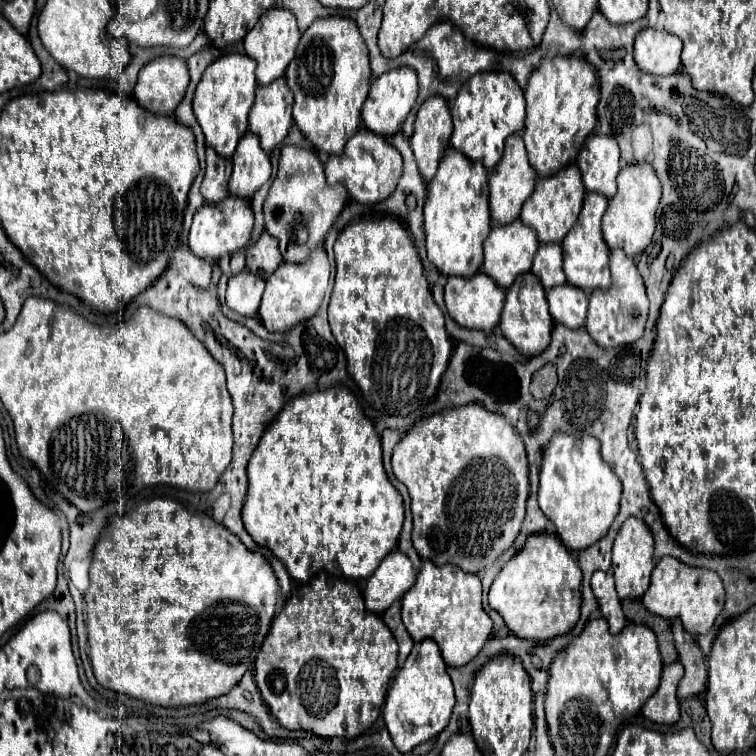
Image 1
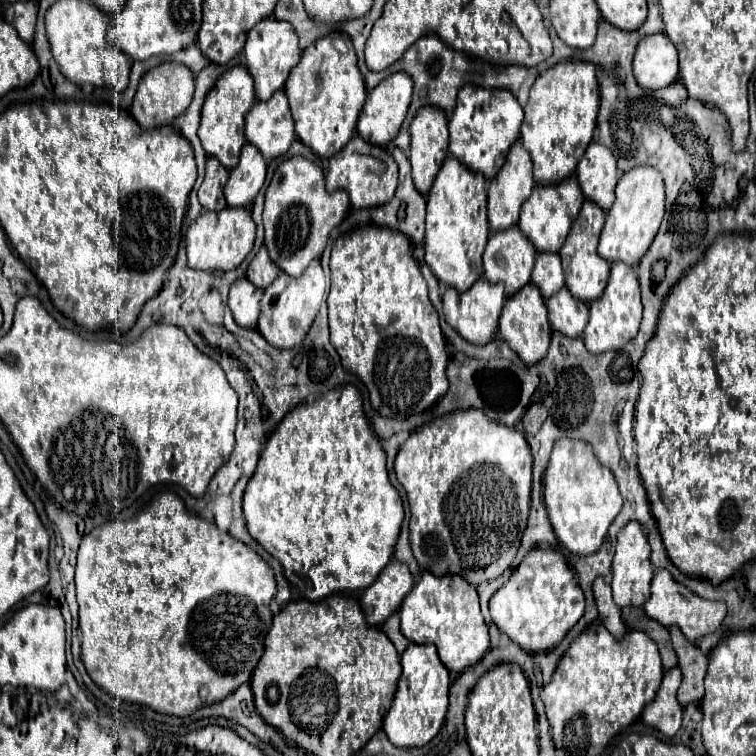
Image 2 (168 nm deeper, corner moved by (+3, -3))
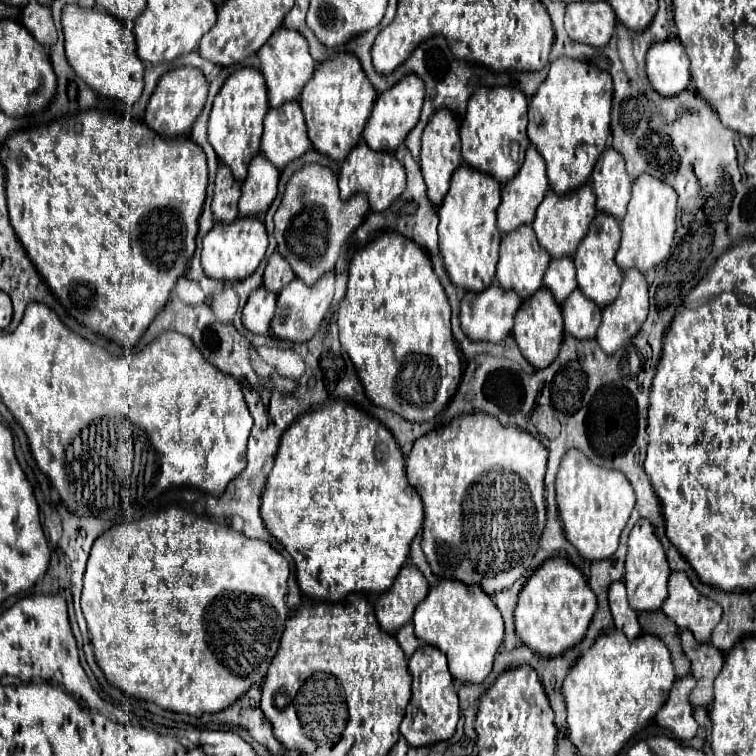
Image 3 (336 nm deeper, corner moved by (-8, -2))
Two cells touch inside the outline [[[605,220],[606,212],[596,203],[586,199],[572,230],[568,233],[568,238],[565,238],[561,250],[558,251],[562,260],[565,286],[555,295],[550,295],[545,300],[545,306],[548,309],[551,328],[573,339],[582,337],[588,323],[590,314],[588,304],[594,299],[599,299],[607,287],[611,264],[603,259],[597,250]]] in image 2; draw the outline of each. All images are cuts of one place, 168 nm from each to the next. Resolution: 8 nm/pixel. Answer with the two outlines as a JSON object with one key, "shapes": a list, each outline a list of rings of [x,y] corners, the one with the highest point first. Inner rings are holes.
{"shapes":[[[[586,199],[584,206],[581,206],[576,222],[573,223],[572,230],[568,233],[568,238],[565,238],[561,250],[558,251],[562,260],[565,286],[573,297],[585,300],[585,303],[588,304],[603,295],[610,275],[611,264],[603,259],[597,250],[605,220],[606,212],[596,203]]],[[[563,286],[555,295],[545,300],[551,328],[567,337],[582,337],[588,323],[590,310],[585,300],[576,299],[569,289]]]]}

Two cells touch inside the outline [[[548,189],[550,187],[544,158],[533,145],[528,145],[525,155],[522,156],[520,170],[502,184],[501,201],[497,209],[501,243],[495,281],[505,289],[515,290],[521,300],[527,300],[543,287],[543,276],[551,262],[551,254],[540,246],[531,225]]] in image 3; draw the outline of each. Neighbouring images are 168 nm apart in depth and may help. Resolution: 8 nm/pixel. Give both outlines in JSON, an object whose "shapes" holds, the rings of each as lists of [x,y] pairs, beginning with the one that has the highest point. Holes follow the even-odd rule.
{"shapes":[[[[528,145],[525,155],[522,156],[520,170],[501,187],[501,201],[497,209],[497,227],[501,235],[516,230],[520,225],[531,225],[548,189],[550,187],[544,158],[533,145]]],[[[532,225],[517,226],[516,230],[501,235],[495,281],[505,289],[515,290],[521,300],[527,300],[543,287],[543,276],[548,270],[549,262],[551,254],[540,246]]]]}

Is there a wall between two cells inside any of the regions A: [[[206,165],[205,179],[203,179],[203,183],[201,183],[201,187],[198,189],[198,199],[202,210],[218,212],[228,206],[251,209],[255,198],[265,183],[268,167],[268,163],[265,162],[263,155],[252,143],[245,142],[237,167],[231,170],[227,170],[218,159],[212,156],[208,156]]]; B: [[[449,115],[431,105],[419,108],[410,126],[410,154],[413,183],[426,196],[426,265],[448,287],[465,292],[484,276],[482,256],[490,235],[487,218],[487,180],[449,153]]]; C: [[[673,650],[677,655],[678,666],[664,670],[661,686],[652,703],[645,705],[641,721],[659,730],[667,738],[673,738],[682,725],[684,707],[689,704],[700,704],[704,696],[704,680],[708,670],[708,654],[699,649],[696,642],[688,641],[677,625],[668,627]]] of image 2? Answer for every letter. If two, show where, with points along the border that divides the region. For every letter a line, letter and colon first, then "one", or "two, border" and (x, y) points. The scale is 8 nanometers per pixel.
A: two, border (230, 170), (223, 187), (223, 196), (227, 206)
B: two, border (449, 153), (436, 172), (436, 177), (426, 196)
C: two, border (677, 666), (680, 668), (681, 681), (676, 698), (683, 707)

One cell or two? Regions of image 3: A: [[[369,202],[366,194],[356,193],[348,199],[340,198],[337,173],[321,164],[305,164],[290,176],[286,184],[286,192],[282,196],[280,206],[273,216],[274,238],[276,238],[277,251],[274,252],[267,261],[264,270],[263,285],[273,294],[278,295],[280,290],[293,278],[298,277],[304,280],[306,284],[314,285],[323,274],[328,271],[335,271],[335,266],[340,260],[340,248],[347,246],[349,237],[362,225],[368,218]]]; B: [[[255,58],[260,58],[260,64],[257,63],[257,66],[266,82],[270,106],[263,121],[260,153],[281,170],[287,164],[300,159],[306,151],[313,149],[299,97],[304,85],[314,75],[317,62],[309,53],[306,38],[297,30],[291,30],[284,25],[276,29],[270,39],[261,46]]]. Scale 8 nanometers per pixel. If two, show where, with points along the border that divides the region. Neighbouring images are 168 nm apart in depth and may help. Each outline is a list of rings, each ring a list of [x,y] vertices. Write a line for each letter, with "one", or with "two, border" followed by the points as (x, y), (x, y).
A: two, border (277, 251), (287, 262), (295, 276)
B: two, border (298, 101), (292, 99), (285, 101), (278, 107), (270, 107)

